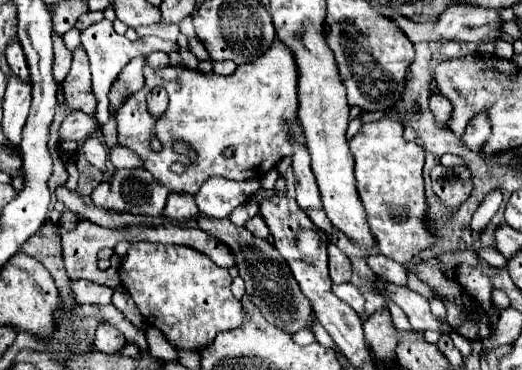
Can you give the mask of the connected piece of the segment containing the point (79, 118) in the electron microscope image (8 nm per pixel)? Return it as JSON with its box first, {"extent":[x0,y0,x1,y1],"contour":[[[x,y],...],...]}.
{"extent":[58,112,94,140],"contour":[[[70,112],[58,128],[58,138],[60,140],[84,140],[90,134],[90,130],[86,130],[90,128],[90,124],[86,122],[92,122],[92,120],[94,118],[84,112]]]}

